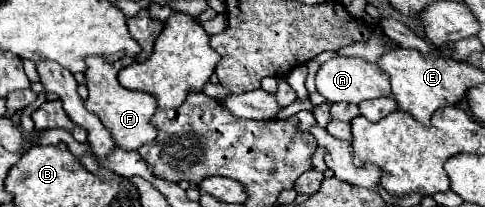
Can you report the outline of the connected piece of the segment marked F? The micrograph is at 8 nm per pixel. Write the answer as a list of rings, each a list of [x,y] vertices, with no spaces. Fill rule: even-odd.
[[[97,56],[87,58],[89,68],[85,72],[85,78],[87,78],[87,88],[89,88],[89,98],[85,100],[85,108],[101,118],[101,122],[111,132],[111,138],[117,142],[119,148],[139,150],[139,146],[151,144],[157,138],[157,130],[151,124],[151,118],[157,112],[157,98],[147,92],[127,90],[119,84],[117,74],[121,68],[125,68],[129,64],[133,64],[133,58],[121,58],[111,64]]]

